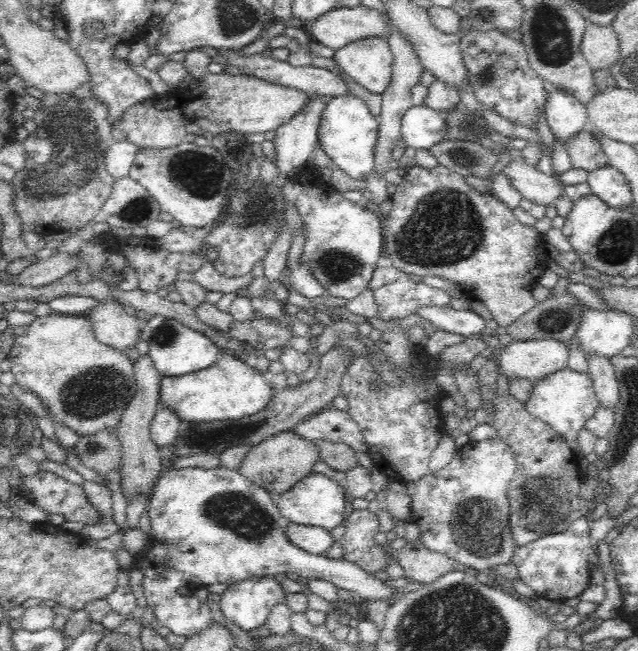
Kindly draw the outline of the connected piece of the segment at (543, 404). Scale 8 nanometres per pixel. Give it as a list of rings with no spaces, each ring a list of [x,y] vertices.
[[[566,367],[554,372],[554,374],[540,378],[532,386],[532,391],[524,404],[530,415],[548,424],[554,432],[565,440],[574,455],[580,459],[584,457],[578,447],[577,439],[588,420],[600,406],[593,382],[586,372],[577,372]]]

